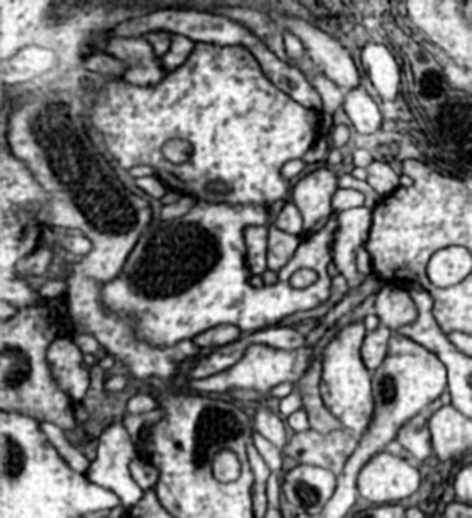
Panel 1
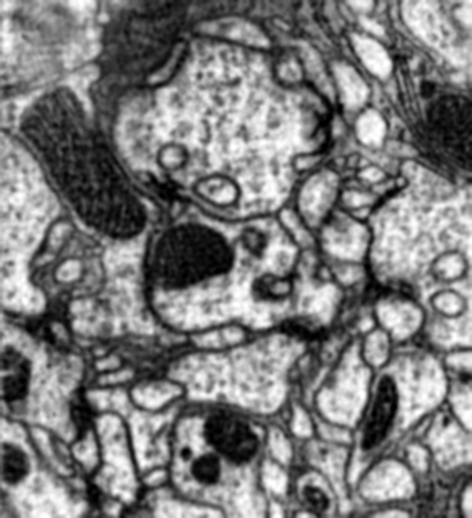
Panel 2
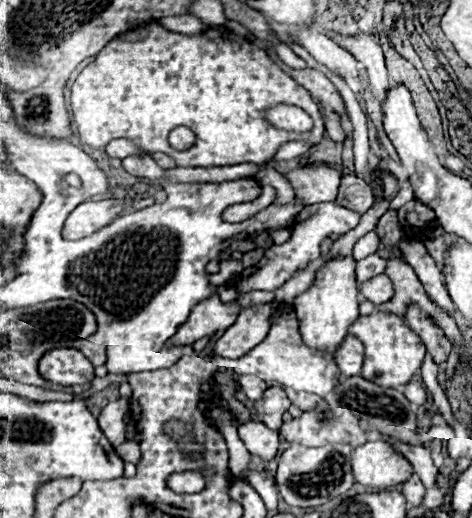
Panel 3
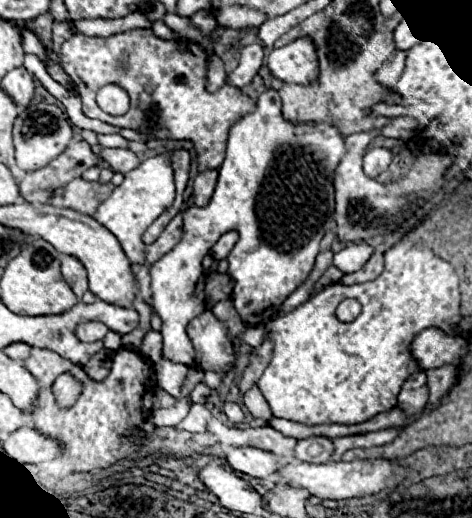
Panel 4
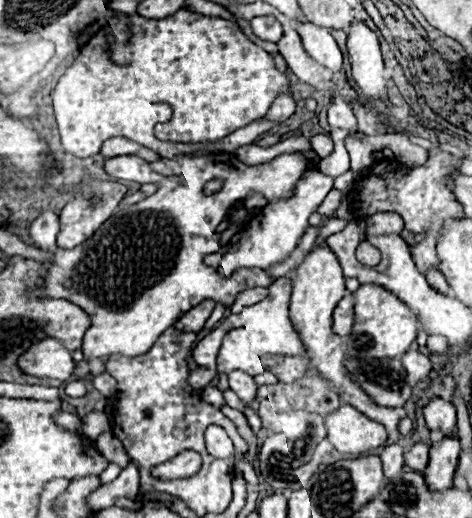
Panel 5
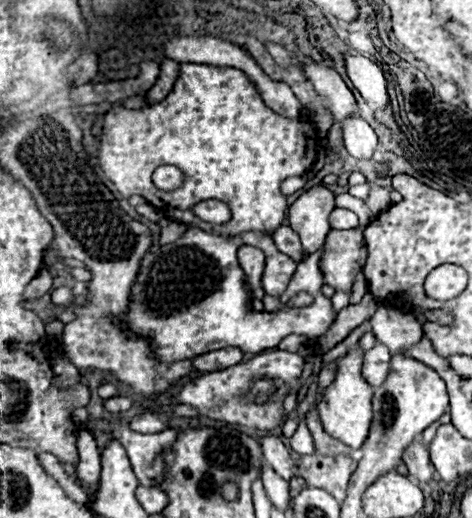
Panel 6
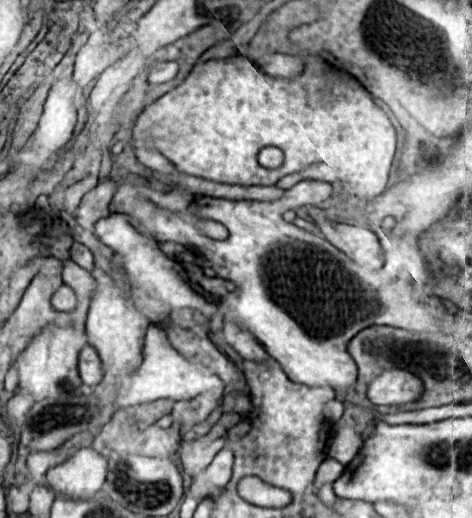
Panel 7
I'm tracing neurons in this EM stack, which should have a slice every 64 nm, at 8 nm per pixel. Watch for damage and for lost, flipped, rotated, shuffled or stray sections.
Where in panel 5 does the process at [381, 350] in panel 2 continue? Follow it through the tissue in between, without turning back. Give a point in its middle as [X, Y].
[345, 318]

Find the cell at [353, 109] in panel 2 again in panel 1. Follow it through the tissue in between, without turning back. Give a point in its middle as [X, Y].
[336, 62]

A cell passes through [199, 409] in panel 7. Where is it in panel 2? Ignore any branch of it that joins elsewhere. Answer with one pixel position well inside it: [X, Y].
[279, 443]

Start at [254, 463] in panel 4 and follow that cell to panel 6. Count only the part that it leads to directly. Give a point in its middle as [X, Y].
[362, 141]

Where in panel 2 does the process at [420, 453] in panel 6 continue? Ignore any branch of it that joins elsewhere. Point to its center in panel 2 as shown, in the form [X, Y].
[418, 458]

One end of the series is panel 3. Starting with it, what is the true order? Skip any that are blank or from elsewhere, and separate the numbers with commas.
3, 7, 5, 4, 1, 6, 2

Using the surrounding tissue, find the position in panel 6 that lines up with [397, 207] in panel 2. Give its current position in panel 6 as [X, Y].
[392, 224]

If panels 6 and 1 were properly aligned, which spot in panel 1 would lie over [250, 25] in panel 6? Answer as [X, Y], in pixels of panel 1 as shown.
[261, 4]

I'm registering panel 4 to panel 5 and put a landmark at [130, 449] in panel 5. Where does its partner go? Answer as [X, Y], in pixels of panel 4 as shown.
[174, 41]

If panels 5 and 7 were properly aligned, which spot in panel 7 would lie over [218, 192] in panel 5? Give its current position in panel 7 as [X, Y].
[211, 237]

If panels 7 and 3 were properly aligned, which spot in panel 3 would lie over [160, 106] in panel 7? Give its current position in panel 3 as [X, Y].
[295, 92]

